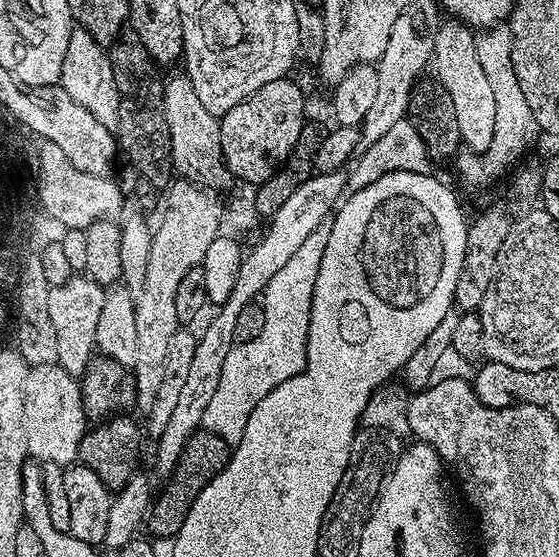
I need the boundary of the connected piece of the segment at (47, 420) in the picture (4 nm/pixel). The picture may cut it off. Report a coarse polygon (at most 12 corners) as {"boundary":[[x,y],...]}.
{"boundary":[[63,366],[24,384],[29,457],[79,461],[88,429],[82,387]]}

